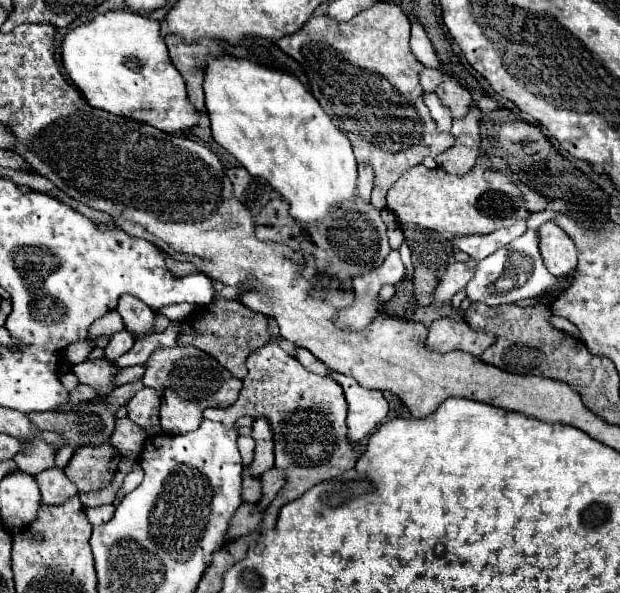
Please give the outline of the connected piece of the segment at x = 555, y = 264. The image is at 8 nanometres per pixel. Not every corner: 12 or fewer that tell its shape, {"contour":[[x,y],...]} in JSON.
{"contour":[[553,221],[539,227],[547,269],[565,277],[575,271],[579,251]]}

